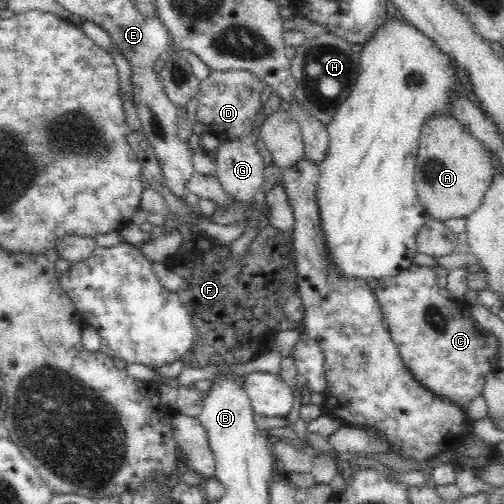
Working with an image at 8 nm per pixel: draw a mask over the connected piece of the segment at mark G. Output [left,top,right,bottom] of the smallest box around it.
[211,138,266,202]

